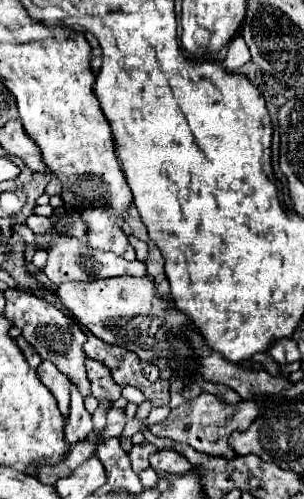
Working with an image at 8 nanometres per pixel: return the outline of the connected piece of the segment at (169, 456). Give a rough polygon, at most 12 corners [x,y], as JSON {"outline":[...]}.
{"outline":[[172,449],[154,453],[150,465],[158,475],[192,471],[188,459]]}

